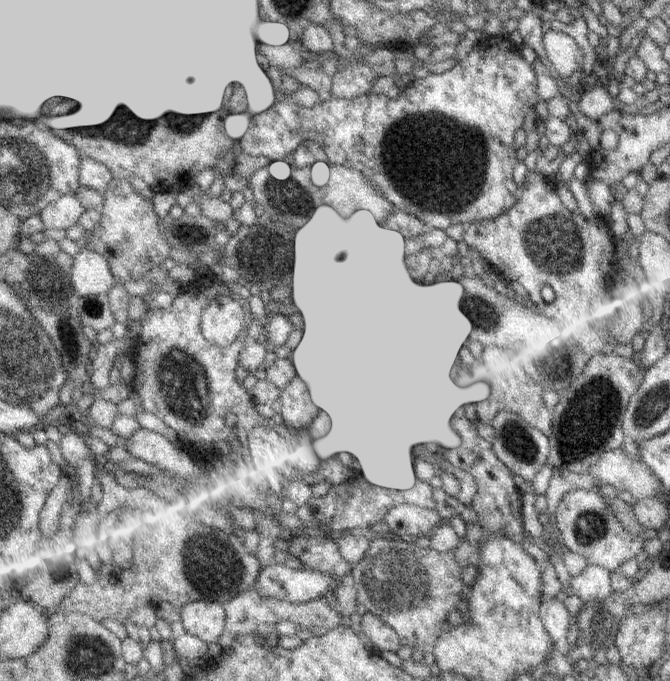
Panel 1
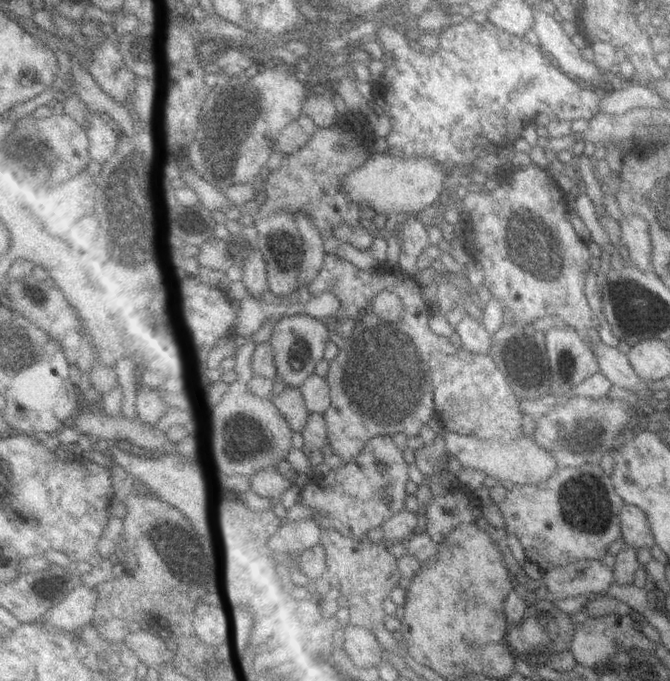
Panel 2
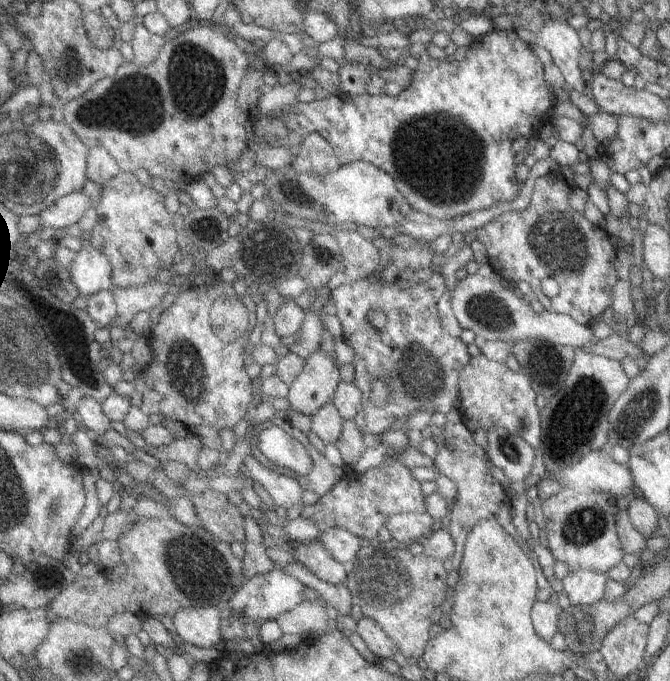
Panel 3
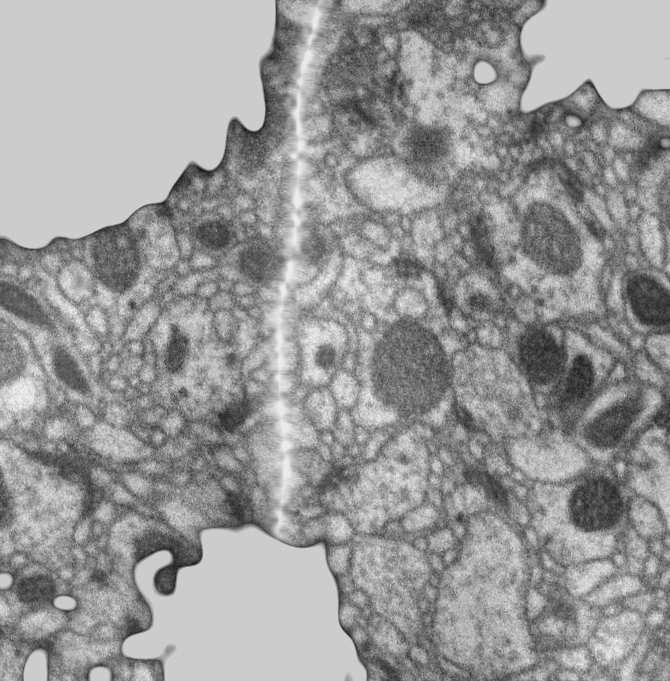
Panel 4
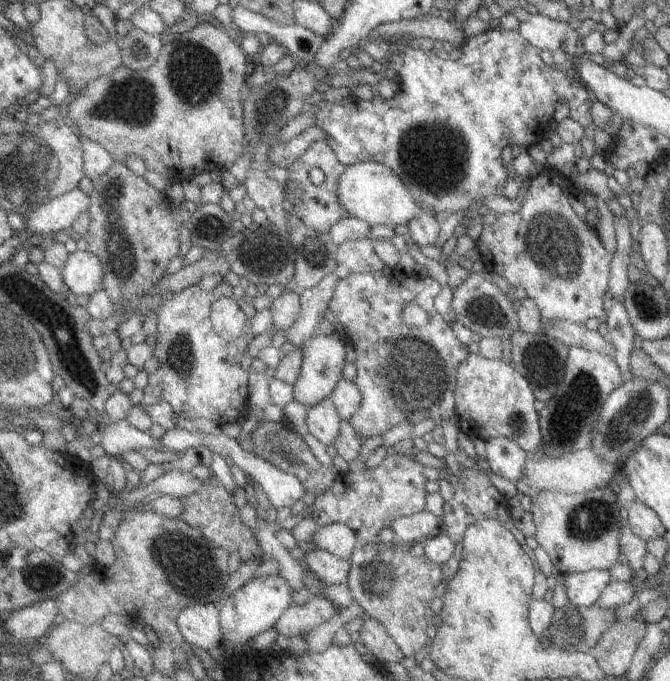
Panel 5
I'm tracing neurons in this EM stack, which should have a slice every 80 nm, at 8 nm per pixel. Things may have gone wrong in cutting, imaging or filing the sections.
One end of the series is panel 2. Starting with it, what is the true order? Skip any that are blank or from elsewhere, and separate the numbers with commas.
2, 4, 5, 3, 1

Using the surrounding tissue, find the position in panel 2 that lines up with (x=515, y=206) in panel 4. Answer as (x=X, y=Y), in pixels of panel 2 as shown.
(x=503, y=210)

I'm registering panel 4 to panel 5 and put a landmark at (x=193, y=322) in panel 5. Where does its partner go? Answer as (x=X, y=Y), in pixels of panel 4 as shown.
(x=192, y=331)

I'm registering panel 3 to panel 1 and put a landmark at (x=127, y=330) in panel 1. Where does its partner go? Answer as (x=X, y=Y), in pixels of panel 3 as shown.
(x=135, y=326)

